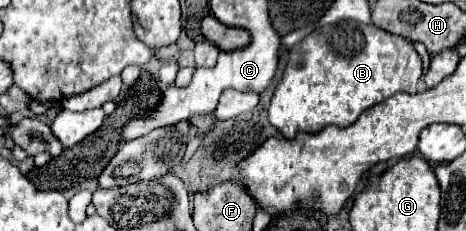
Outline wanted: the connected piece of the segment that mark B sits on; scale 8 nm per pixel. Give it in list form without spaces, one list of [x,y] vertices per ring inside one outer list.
[[[357,21],[317,27],[289,51],[285,73],[269,105],[269,121],[285,139],[295,139],[299,131],[319,133],[327,125],[349,127],[365,109],[391,95],[417,93],[421,75],[421,57],[405,37]]]

